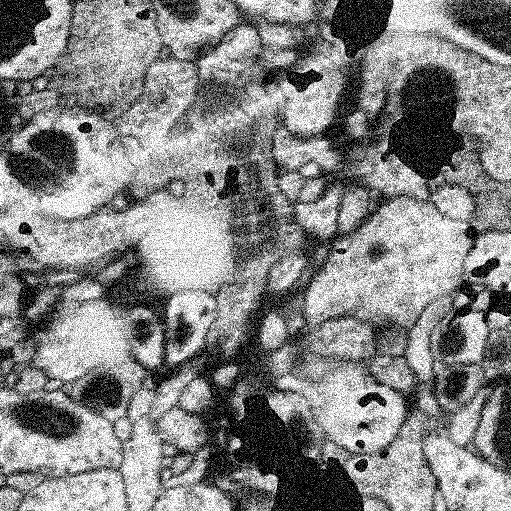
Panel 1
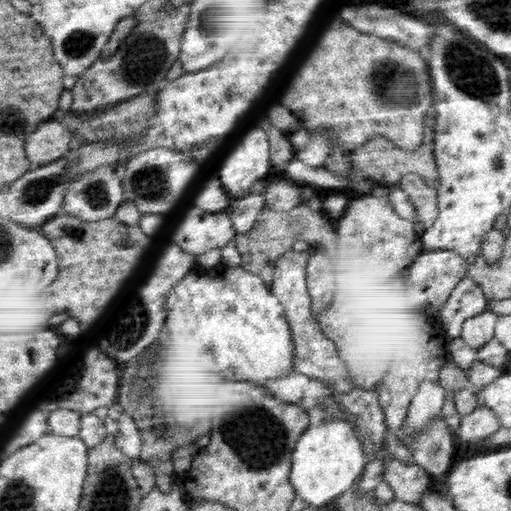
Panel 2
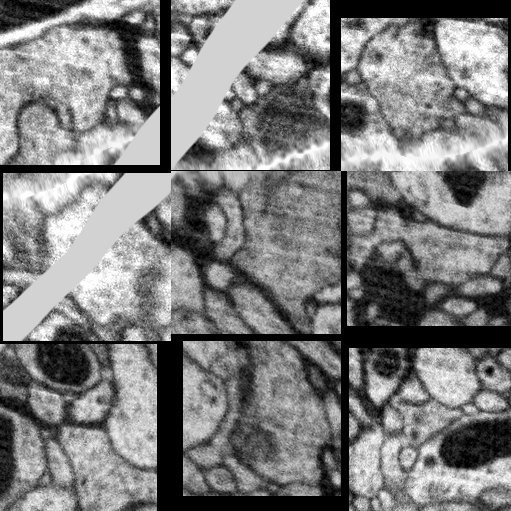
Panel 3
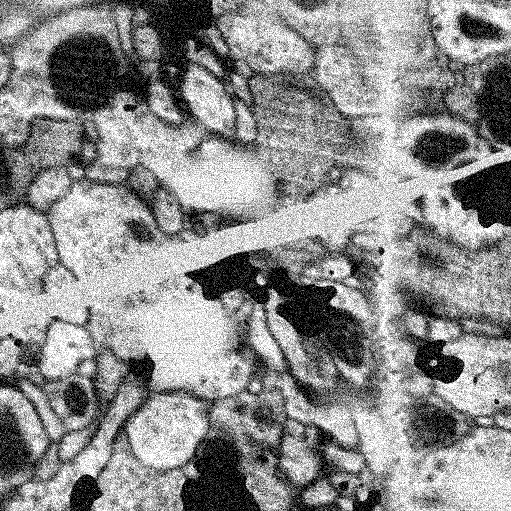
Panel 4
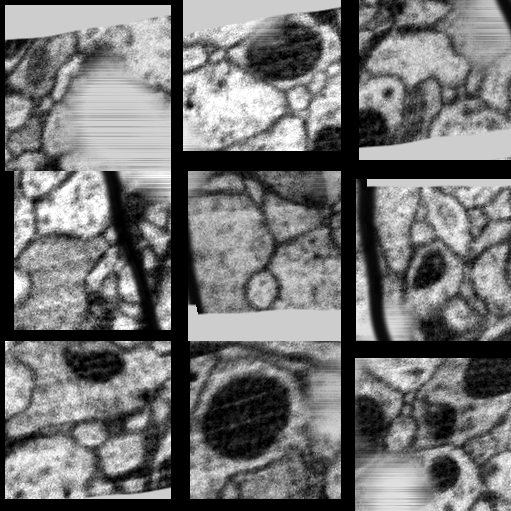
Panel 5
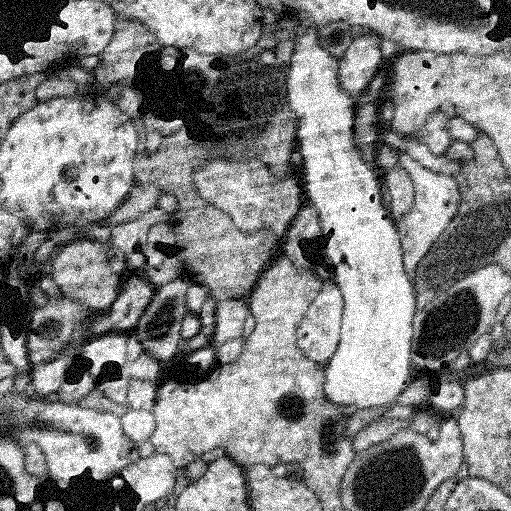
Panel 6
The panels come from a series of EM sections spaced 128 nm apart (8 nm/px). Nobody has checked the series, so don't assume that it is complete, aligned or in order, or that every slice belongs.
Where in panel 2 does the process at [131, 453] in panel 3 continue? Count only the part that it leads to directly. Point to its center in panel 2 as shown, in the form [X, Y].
[328, 460]

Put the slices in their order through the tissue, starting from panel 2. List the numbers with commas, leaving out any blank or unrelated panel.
2, 5, 4, 1, 3, 6

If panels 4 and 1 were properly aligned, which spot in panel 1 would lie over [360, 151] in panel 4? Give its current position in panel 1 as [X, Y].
[155, 164]

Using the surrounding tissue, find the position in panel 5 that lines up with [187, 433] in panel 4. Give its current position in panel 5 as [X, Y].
[360, 288]

